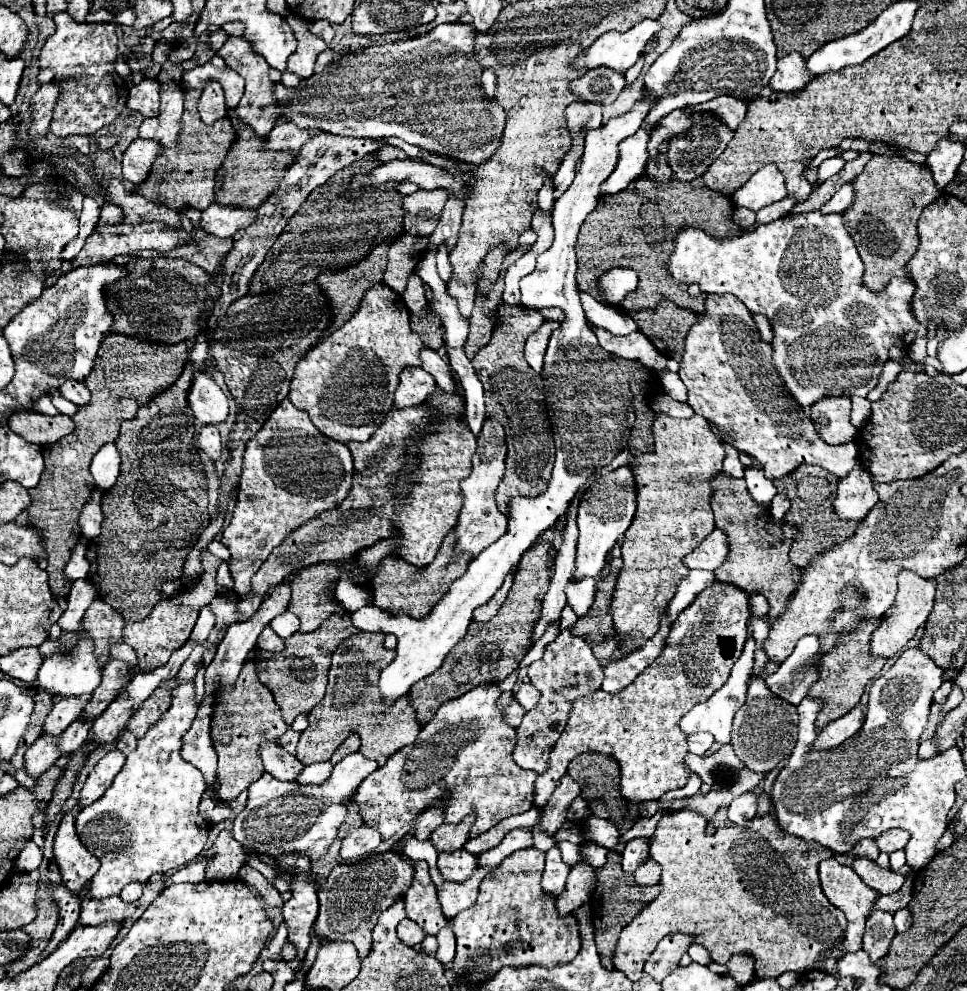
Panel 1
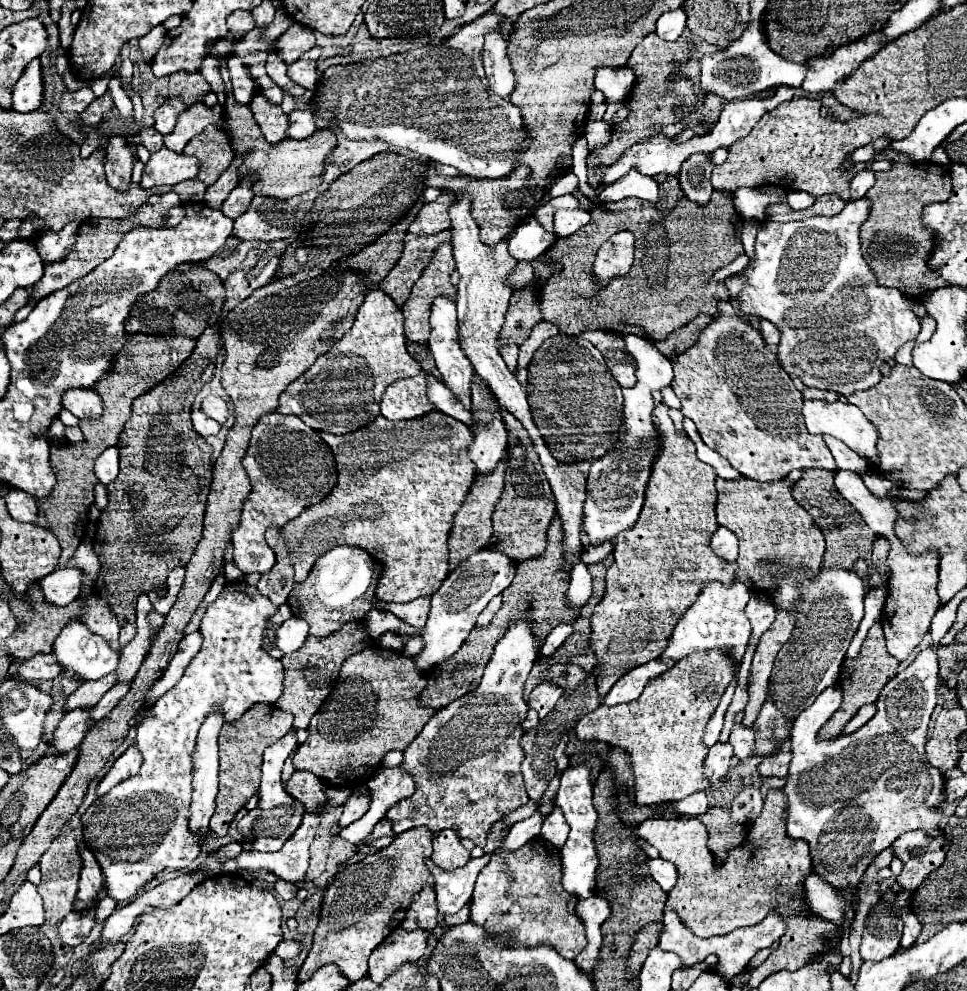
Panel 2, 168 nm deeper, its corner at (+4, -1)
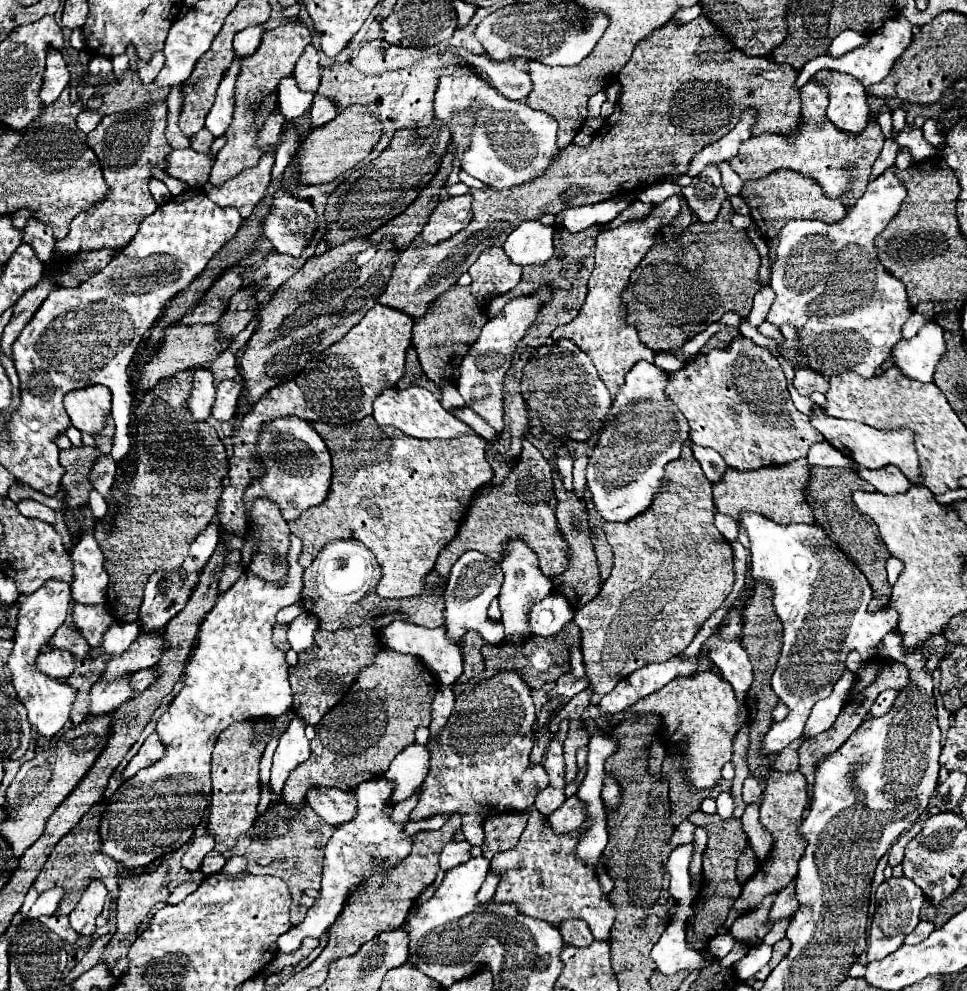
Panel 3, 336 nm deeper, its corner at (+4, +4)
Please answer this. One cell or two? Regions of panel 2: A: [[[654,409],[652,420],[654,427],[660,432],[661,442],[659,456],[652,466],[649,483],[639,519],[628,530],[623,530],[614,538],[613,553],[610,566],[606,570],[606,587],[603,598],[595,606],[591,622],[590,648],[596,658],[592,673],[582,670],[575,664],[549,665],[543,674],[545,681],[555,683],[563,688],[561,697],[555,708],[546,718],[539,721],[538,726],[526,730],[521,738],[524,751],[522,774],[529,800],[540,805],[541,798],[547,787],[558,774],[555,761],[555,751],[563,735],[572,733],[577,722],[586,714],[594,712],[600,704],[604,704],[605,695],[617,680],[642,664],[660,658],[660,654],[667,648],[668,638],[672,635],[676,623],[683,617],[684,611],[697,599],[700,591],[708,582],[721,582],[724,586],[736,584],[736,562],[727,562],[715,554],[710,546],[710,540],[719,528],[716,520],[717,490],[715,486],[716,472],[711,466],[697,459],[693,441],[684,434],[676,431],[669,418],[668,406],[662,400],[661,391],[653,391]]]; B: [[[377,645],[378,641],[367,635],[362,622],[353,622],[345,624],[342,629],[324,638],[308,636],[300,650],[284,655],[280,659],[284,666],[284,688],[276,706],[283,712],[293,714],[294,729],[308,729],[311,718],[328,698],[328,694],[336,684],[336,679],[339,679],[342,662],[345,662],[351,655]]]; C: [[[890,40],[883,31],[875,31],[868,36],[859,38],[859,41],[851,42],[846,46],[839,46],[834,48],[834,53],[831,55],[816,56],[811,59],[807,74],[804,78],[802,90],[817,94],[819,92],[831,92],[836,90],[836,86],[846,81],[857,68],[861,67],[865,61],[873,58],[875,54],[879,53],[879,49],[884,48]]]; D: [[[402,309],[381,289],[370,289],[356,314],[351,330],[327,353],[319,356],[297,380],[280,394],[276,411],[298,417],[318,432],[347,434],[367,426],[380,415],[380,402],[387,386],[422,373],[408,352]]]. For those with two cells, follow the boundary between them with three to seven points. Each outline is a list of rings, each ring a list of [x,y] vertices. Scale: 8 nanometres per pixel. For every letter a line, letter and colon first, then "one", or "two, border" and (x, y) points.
A: two, border (592, 672), (596, 688), (600, 703)
B: one
C: one
D: one

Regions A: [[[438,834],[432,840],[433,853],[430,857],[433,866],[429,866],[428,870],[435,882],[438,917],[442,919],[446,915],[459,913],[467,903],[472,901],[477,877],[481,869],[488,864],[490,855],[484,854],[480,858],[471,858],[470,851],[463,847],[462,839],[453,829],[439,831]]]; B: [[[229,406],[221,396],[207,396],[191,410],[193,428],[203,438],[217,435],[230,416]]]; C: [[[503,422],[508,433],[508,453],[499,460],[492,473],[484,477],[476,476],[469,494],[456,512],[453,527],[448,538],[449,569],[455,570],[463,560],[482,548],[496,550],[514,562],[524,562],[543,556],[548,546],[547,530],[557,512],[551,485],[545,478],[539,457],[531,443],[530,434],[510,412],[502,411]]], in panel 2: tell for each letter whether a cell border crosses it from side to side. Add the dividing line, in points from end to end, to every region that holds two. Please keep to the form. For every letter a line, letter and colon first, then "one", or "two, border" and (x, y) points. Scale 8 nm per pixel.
A: two, border (471, 859), (462, 866), (448, 871), (433, 864)
B: two, border (199, 404), (199, 407), (208, 416), (221, 425)
C: two, border (507, 454), (503, 489), (492, 509), (491, 535), (486, 543), (486, 547)

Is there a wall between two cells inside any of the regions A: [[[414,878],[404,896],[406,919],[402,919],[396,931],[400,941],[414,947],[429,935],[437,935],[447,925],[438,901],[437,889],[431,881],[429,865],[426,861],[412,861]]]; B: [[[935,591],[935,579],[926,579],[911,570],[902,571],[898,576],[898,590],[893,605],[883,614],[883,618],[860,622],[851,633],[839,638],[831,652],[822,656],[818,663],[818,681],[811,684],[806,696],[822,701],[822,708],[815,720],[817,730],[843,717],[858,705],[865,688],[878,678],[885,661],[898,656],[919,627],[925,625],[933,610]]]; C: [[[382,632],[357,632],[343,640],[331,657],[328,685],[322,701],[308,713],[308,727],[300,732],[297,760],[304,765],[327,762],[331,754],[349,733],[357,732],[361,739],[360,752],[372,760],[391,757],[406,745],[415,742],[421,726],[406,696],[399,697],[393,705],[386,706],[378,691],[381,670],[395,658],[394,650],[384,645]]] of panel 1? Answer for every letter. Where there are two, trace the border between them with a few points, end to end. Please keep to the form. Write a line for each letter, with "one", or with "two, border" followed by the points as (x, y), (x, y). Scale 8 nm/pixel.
A: two, border (406, 918), (414, 920), (427, 934)
B: two, border (880, 620), (871, 632), (868, 651), (875, 656), (887, 658)
C: one

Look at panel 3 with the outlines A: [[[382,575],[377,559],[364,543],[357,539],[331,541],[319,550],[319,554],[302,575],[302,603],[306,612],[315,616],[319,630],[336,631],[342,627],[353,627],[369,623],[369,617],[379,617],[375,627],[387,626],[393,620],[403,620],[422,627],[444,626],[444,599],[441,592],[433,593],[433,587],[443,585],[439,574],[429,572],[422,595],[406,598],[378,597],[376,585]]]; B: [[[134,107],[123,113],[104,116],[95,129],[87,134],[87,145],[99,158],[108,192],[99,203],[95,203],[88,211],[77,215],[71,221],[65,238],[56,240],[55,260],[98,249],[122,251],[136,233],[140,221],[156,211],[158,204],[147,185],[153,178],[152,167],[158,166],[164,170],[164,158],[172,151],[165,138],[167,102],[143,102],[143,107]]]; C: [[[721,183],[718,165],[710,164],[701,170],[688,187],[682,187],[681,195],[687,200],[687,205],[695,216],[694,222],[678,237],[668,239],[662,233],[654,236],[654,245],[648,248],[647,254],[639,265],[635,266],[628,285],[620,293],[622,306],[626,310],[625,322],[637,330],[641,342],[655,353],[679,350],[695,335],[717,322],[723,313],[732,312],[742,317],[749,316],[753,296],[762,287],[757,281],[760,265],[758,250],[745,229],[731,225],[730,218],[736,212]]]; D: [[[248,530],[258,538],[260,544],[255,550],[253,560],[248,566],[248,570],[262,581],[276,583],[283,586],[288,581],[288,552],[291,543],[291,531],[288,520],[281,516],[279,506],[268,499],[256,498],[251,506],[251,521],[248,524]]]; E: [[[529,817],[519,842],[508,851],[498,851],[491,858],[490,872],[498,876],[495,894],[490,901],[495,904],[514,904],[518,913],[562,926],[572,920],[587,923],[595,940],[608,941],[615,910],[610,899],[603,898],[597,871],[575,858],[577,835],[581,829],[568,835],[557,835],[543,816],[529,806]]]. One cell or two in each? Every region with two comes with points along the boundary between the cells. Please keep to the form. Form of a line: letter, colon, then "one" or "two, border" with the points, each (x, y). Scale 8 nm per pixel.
A: one
B: one
C: two, border (727, 199), (721, 204), (713, 220), (704, 222), (697, 217), (695, 218)
D: one
E: one

